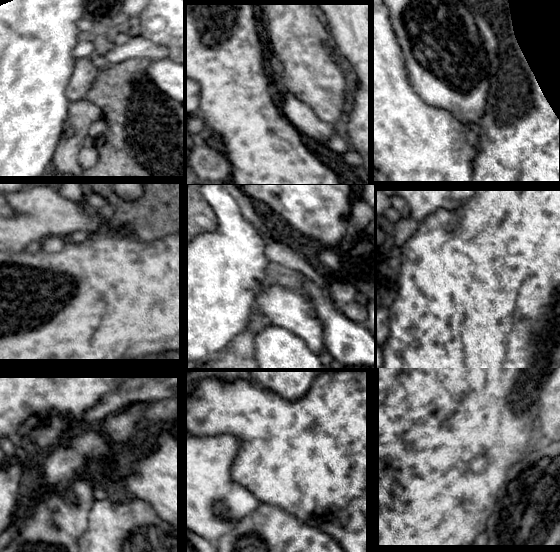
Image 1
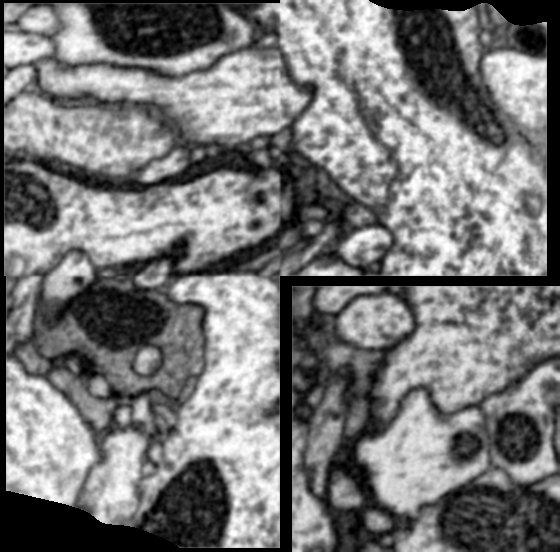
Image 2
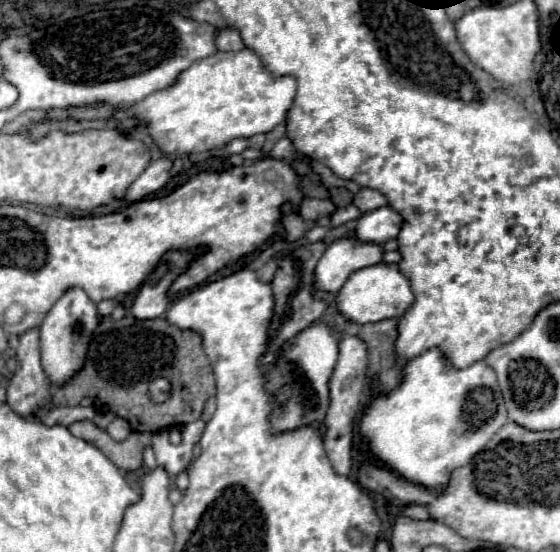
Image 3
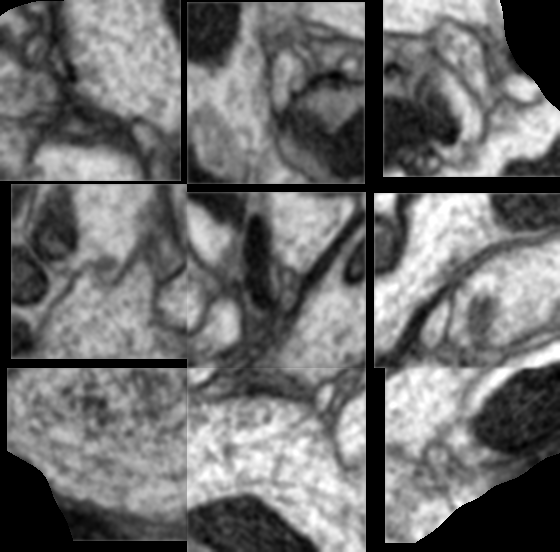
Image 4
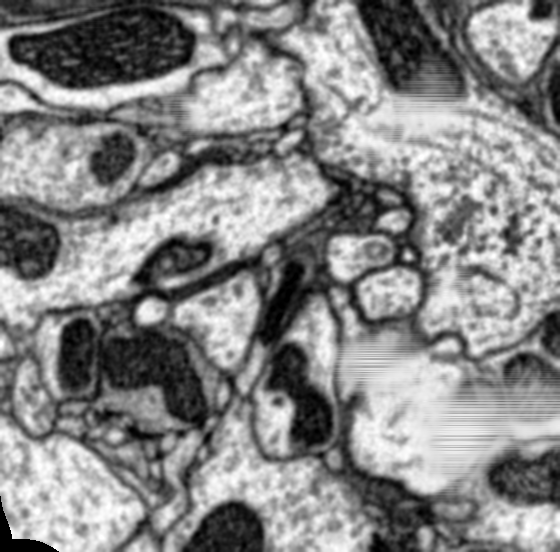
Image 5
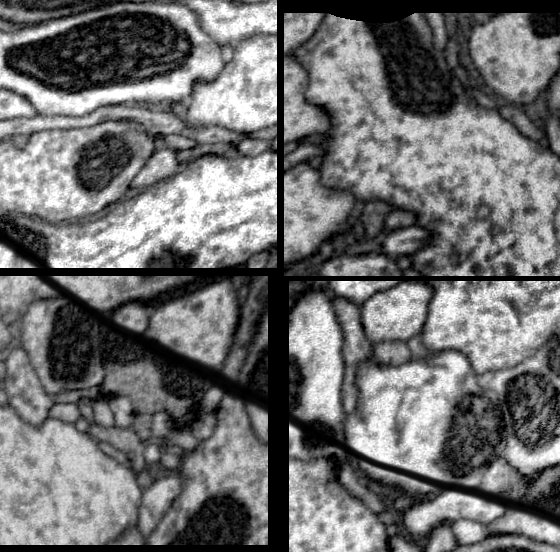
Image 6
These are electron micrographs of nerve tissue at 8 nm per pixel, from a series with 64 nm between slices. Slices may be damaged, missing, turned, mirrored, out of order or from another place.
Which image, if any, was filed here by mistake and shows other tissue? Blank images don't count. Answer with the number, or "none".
none

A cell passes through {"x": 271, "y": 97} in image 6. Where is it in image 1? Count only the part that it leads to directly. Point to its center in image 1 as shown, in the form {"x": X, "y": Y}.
{"x": 423, "y": 152}

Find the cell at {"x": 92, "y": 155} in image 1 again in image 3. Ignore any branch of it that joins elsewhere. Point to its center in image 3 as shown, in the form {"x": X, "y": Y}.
{"x": 119, "y": 429}

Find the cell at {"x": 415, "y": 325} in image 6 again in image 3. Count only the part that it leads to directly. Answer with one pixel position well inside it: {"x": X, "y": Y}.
{"x": 381, "y": 292}

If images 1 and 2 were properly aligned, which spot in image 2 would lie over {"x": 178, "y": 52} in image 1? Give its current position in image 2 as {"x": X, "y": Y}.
{"x": 48, "y": 260}

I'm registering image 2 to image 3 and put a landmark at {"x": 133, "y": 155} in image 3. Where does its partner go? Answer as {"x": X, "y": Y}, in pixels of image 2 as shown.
{"x": 161, "y": 133}

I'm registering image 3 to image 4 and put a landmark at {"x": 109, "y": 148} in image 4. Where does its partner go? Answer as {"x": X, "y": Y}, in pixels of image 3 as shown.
{"x": 374, "y": 459}

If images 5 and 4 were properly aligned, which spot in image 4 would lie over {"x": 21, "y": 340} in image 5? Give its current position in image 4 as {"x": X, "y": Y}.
{"x": 495, "y": 99}

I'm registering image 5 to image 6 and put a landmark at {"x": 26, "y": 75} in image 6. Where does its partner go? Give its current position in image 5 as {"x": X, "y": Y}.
{"x": 37, "y": 68}

